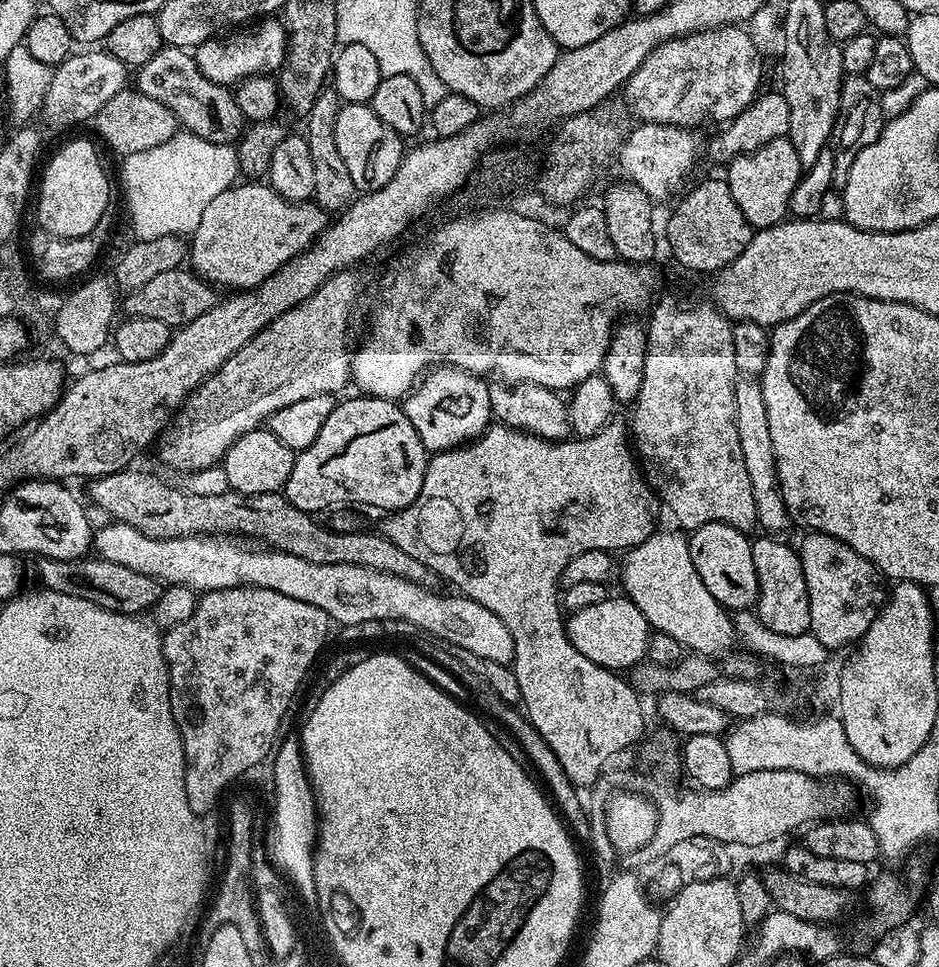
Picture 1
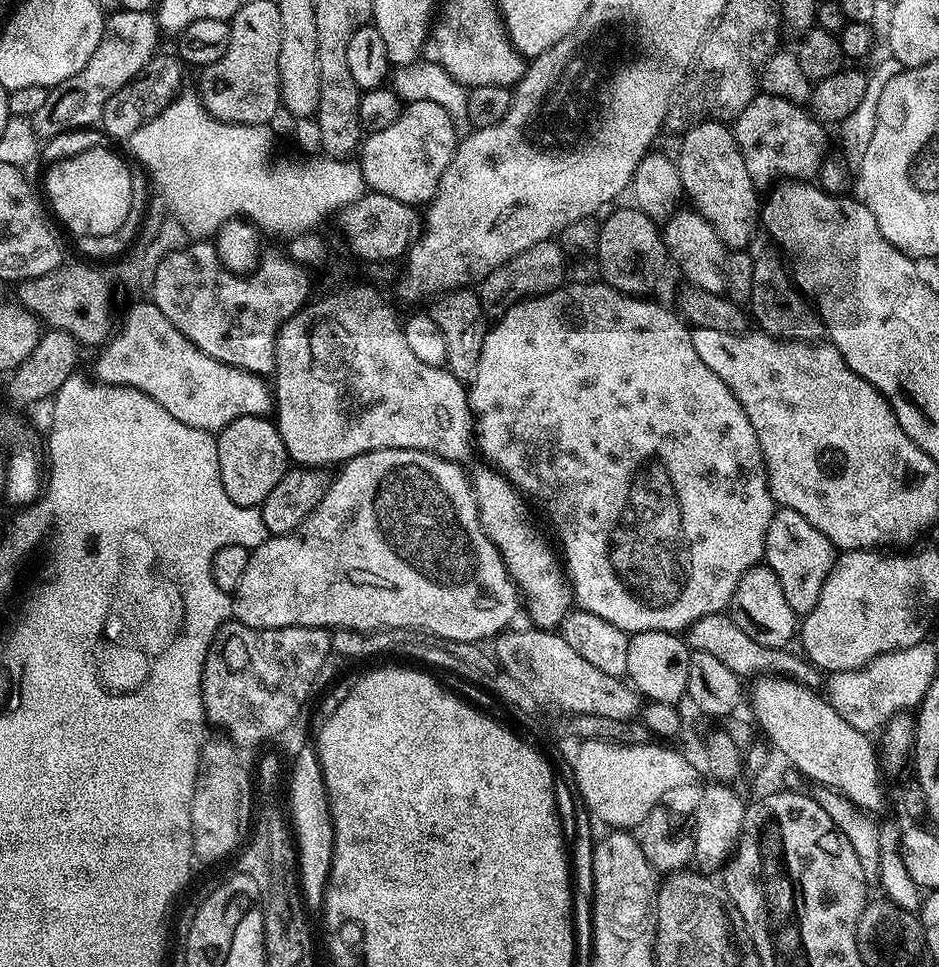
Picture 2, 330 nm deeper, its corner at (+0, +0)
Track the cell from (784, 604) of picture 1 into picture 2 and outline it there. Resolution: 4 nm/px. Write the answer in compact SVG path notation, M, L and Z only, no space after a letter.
M777 507L772 513L764 538L764 560L768 567L774 570L774 574L778 574L778 582L782 582L782 594L786 594L790 610L794 610L797 617L803 618L810 610L814 610L815 604L818 603L818 594L822 594L822 586L834 563L834 549L826 534L814 530L814 526L810 526L810 522L802 518L802 514L789 508Z

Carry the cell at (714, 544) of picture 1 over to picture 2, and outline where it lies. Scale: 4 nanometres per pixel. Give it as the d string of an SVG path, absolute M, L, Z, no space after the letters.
M761 562L746 569L732 594L727 611L734 623L762 646L787 649L798 632L798 617L790 610L790 602L786 602L786 594L782 594L782 582L778 582L778 574Z

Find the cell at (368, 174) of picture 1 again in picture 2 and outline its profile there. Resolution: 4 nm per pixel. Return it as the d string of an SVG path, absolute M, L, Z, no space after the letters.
M438 102L408 104L401 111L398 122L394 122L386 130L370 132L363 137L358 149L358 163L364 175L365 185L371 191L381 192L409 206L427 205L432 195L436 193L436 187L450 158L456 153L458 143L456 132L458 132L457 125L453 124L450 114L446 114L446 110L438 106Z

